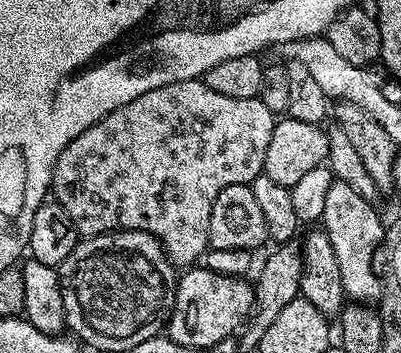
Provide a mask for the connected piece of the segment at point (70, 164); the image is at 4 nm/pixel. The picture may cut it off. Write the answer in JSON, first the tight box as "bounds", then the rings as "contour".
{"bounds":[52,78,275,268],"contour":[[[196,78],[163,84],[163,88],[155,88],[151,92],[131,100],[131,104],[123,104],[123,108],[103,116],[103,120],[91,124],[91,128],[87,128],[87,132],[75,136],[75,140],[71,140],[71,144],[67,144],[67,148],[63,148],[53,169],[52,197],[63,208],[63,212],[67,212],[67,216],[71,216],[73,227],[77,229],[78,235],[109,234],[112,230],[142,230],[155,235],[161,241],[161,247],[164,248],[174,266],[178,268],[192,267],[196,263],[193,261],[196,258],[198,261],[205,251],[210,249],[211,208],[215,208],[215,200],[219,197],[219,192],[223,192],[223,188],[231,188],[231,184],[248,186],[263,173],[267,144],[271,144],[274,121],[275,115],[271,112],[271,108],[267,108],[267,104],[263,104],[260,98],[235,100],[235,96],[222,96],[219,92],[215,92],[215,88],[207,88],[205,81]]]}

